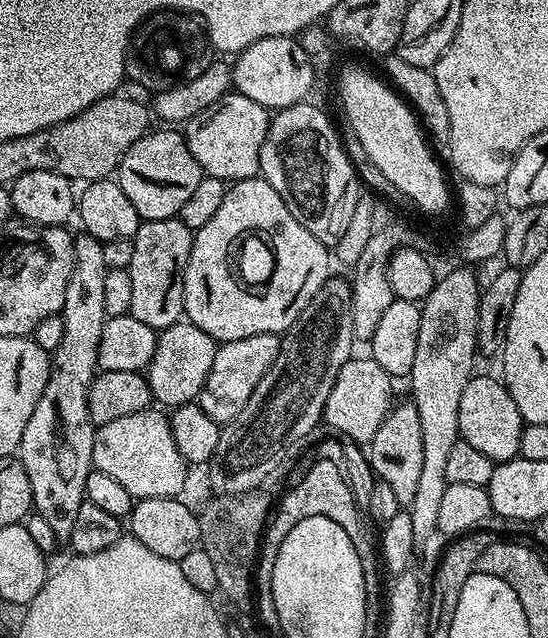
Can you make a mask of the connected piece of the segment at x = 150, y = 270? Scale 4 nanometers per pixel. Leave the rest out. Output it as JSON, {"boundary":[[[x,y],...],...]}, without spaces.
{"boundary":[[[178,217],[157,219],[156,221],[143,221],[133,238],[133,263],[131,264],[131,278],[133,279],[133,303],[130,317],[141,319],[149,328],[162,331],[177,324],[184,316],[183,311],[183,276],[185,267],[189,263],[189,251],[193,231],[185,227]]]}

